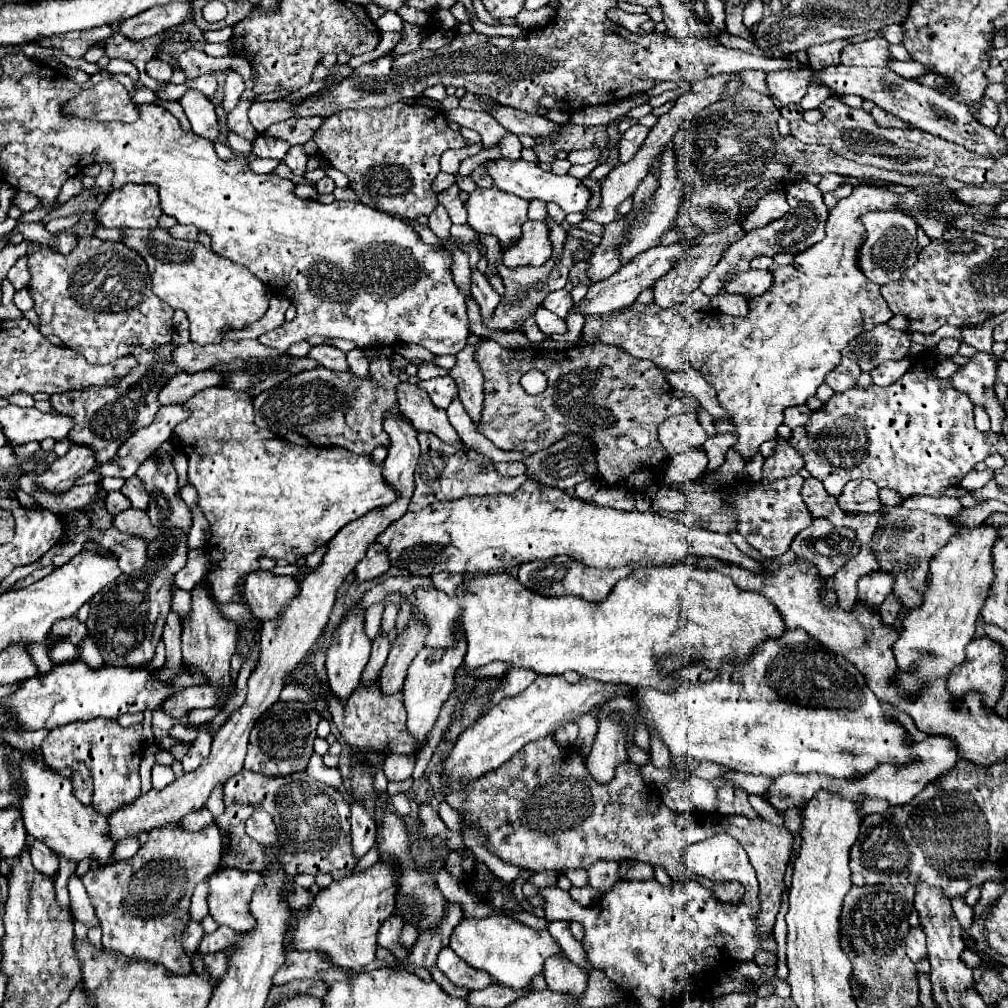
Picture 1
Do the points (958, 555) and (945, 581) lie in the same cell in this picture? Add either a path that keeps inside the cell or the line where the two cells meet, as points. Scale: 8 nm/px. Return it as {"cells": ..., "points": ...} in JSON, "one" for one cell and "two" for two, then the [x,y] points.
{"cells":"one","points":[[947,581]]}

